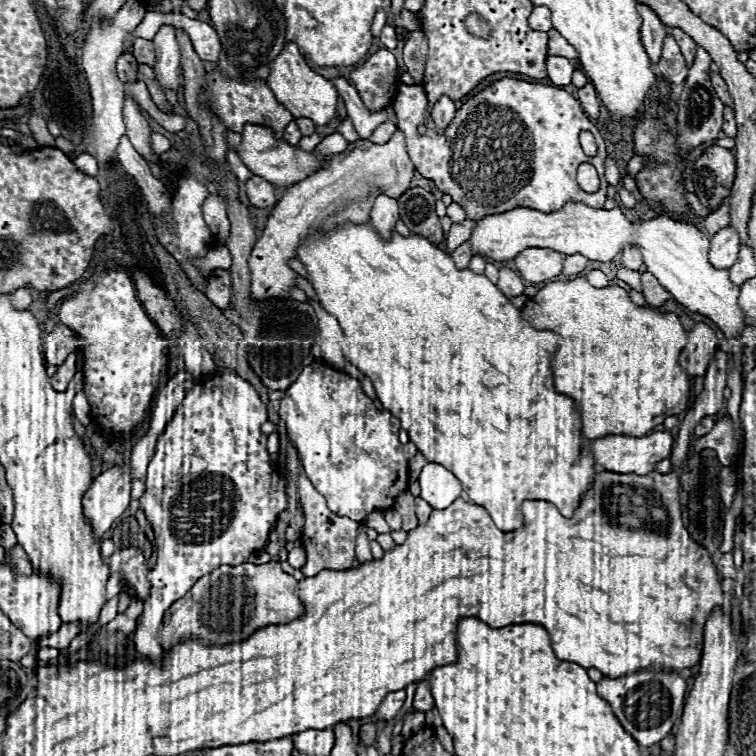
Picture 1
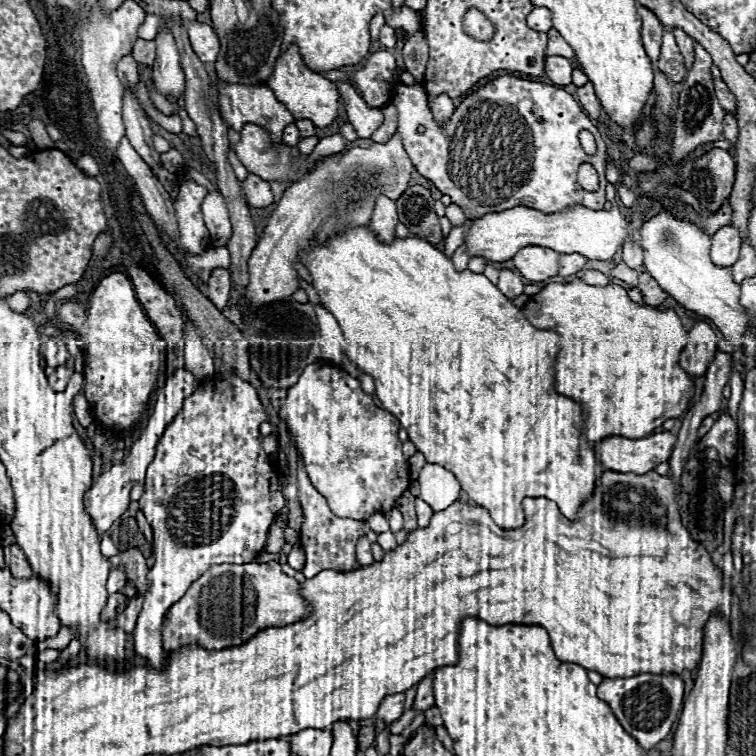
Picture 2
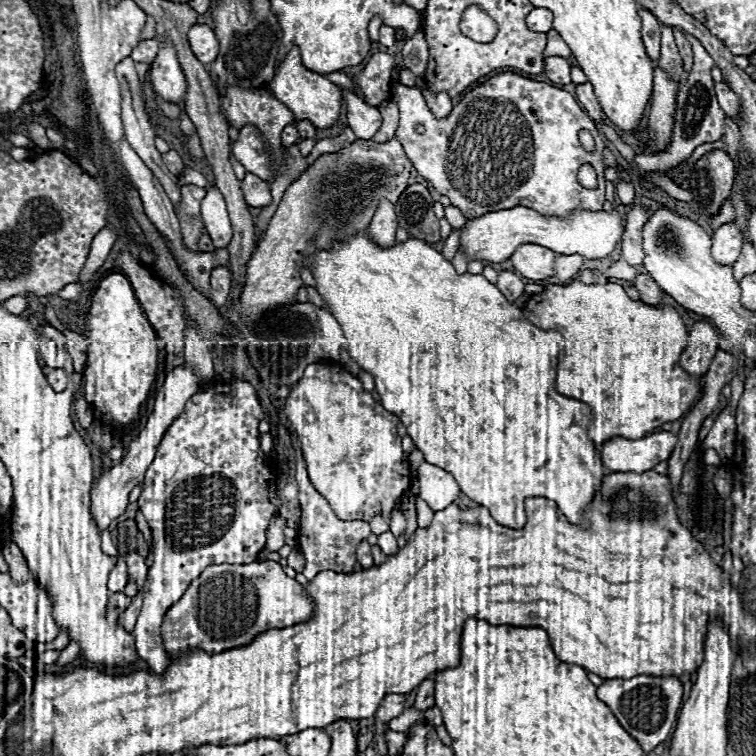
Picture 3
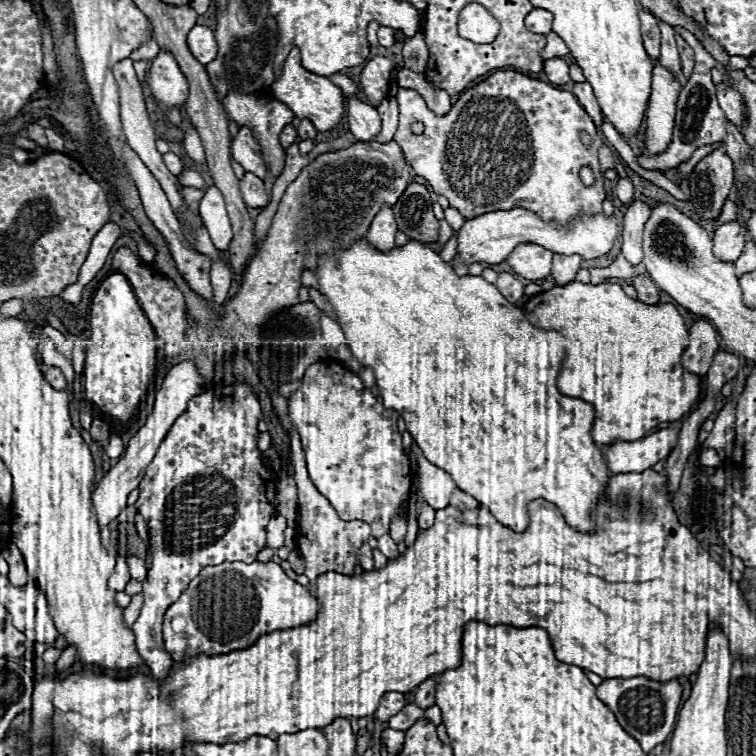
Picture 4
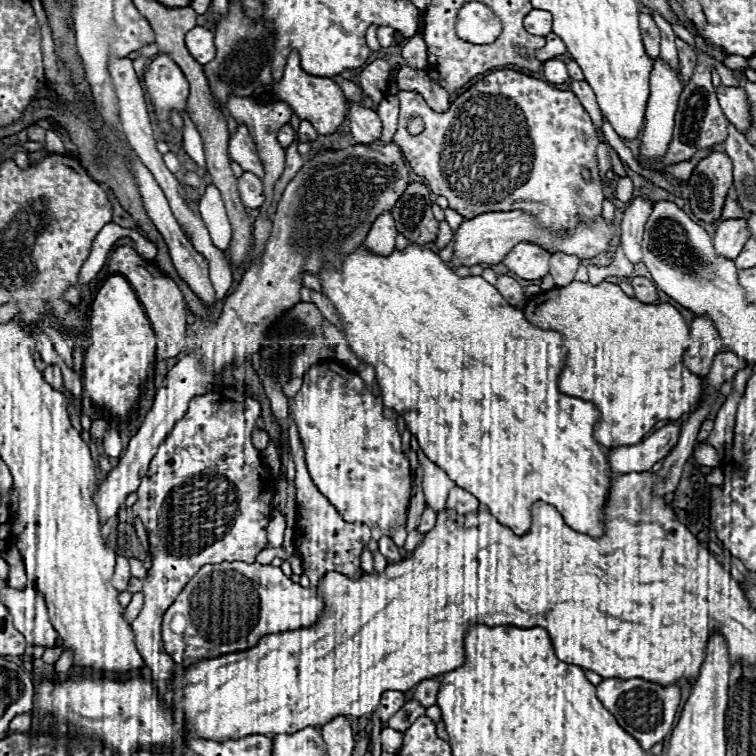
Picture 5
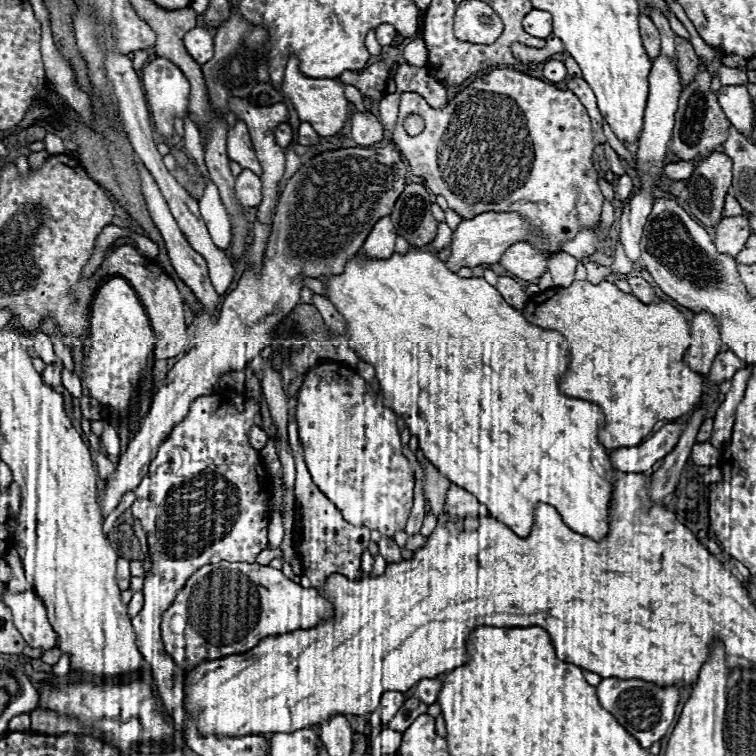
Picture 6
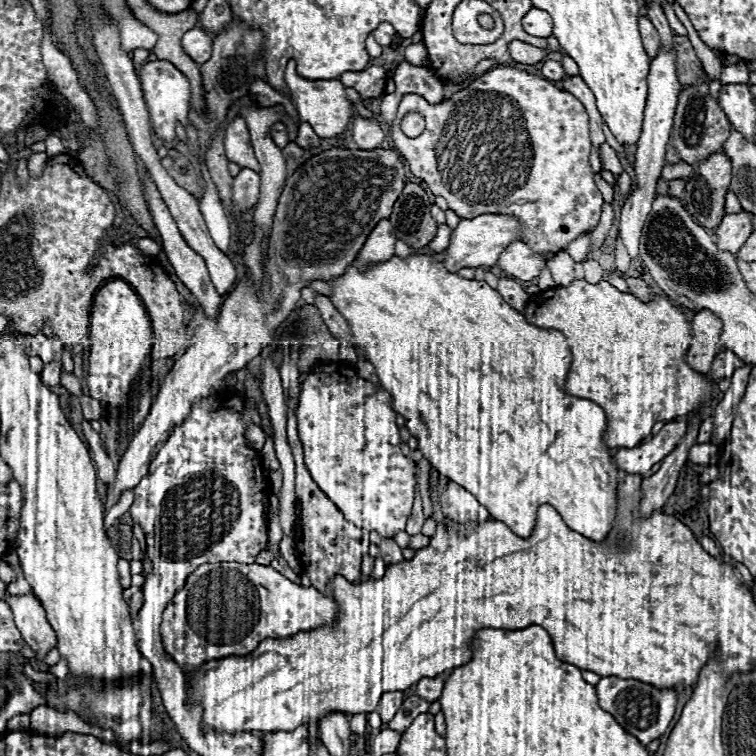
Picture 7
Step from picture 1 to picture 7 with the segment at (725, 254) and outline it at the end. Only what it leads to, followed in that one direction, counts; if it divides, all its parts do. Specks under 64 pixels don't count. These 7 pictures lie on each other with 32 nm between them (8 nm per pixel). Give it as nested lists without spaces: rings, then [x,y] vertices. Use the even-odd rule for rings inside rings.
[[[738,212],[738,214],[726,214],[722,224],[716,228],[716,236],[718,236],[718,248],[736,254],[744,242],[748,240],[748,236],[752,234],[752,214],[748,212]]]

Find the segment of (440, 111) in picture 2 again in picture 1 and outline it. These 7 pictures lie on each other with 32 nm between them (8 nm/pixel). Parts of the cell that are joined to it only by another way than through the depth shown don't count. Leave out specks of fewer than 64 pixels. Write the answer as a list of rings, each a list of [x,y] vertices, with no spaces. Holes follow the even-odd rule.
[[[440,96],[436,100],[436,104],[432,106],[432,118],[434,118],[434,124],[436,124],[438,132],[446,130],[446,126],[454,118],[454,112],[456,112],[456,104],[448,96]]]

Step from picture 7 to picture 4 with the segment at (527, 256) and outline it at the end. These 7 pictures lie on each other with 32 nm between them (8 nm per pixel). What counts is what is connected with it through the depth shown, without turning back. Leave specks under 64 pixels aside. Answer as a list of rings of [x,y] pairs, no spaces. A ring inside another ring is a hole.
[[[520,244],[512,250],[512,254],[506,258],[510,268],[528,280],[542,280],[550,276],[552,266],[552,252],[544,250],[538,244]]]

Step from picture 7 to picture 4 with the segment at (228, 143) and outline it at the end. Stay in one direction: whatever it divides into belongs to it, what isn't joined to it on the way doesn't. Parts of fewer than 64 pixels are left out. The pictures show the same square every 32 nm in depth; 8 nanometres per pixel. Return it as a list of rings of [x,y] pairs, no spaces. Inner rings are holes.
[[[240,126],[236,138],[232,138],[232,144],[230,144],[230,152],[232,152],[232,158],[242,164],[242,168],[246,172],[252,172],[256,174],[258,178],[266,178],[266,164],[264,164],[264,158],[258,154],[258,142],[254,140],[250,128],[246,126]]]

